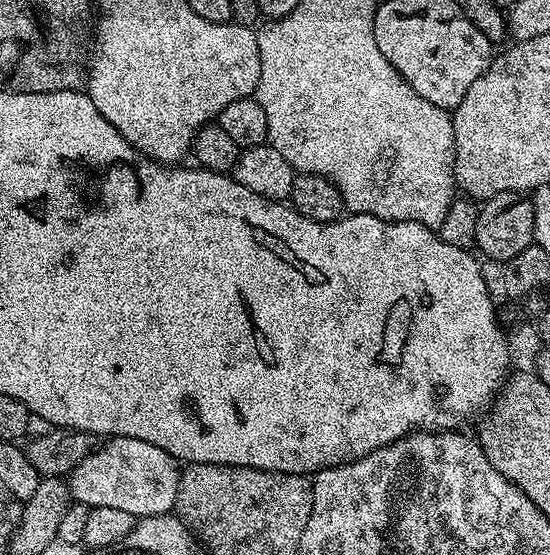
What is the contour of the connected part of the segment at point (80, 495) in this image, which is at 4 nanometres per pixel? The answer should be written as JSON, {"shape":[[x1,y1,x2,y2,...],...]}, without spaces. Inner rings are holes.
{"shape":[[113,437,104,440,69,475,72,498,78,504,93,510,97,507,114,507,129,511,134,517,156,517,171,513,175,508,177,487,181,472,180,462,169,456,161,447,145,443,142,439]]}

